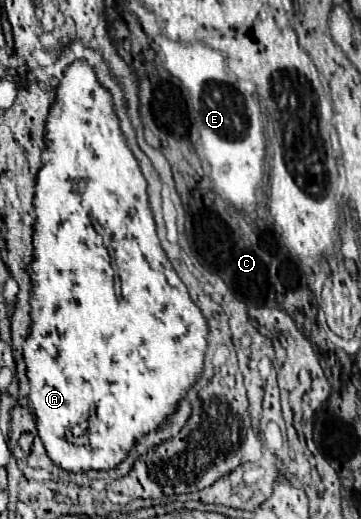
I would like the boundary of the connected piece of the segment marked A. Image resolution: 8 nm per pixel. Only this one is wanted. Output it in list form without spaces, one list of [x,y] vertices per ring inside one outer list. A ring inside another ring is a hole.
[[[75,62],[65,72],[63,84],[59,84],[57,100],[51,106],[49,120],[47,120],[47,152],[43,168],[37,174],[37,194],[35,194],[35,210],[37,210],[37,226],[35,226],[35,262],[31,264],[31,284],[33,284],[33,298],[31,298],[31,318],[33,318],[33,330],[31,338],[27,338],[25,362],[27,362],[27,378],[31,384],[31,406],[37,420],[39,436],[47,448],[49,458],[59,464],[63,470],[71,472],[83,472],[83,470],[109,470],[115,468],[131,448],[131,444],[141,438],[141,434],[155,430],[173,410],[179,398],[185,396],[187,388],[199,378],[203,368],[203,354],[207,348],[207,324],[201,314],[201,310],[191,302],[187,288],[175,274],[171,262],[167,260],[157,232],[155,222],[147,204],[147,184],[139,170],[137,160],[129,152],[125,138],[119,130],[119,120],[113,114],[111,96],[109,92],[95,80],[91,68],[85,62]],[[111,239],[111,248],[115,248],[115,262],[117,262],[117,274],[111,266],[111,256],[107,252],[106,240]],[[95,406],[95,434],[87,436],[87,418],[89,410]]]

